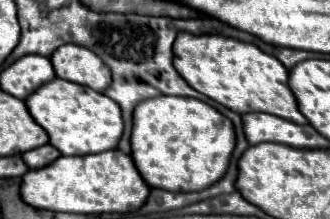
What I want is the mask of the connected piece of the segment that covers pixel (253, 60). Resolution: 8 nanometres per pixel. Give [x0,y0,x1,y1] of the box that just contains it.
[173,32,307,124]

